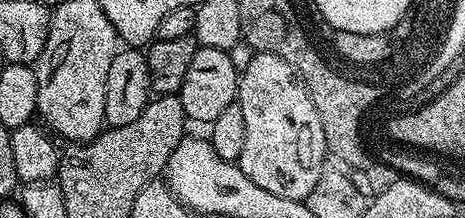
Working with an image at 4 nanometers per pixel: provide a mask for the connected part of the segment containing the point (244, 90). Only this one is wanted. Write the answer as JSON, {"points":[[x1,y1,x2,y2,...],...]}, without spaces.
{"points":[[256,53,239,76,237,101,241,105,241,114,245,117,245,145,241,148,241,157,237,162,245,177,249,177,253,185,261,185,261,189,277,193,277,197,306,201,309,193,313,193,313,185,317,185,323,175,323,158,328,158,329,152,321,117,295,68,273,53]]}

